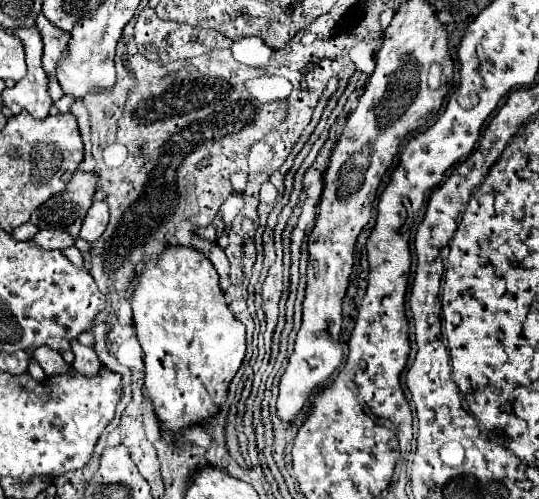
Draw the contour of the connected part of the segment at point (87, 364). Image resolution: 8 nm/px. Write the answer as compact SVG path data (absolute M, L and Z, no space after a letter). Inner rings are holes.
M73 340L71 352L75 354L73 368L77 372L85 372L85 376L93 376L95 372L101 370L101 362L99 362L99 358L97 358L97 354L95 354L93 348L83 346L79 340Z

